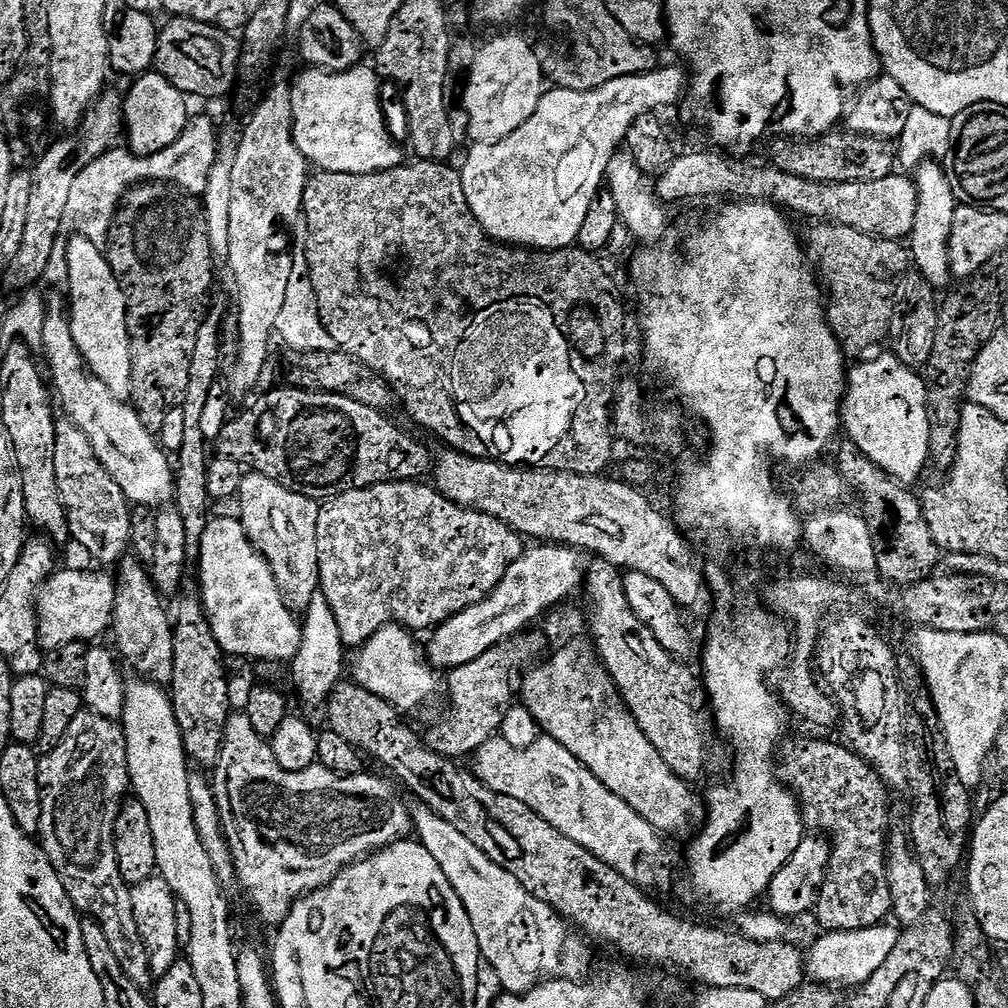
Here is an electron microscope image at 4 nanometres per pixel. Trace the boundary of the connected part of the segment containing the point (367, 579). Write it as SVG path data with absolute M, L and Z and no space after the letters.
M397 480L391 484L375 484L369 488L359 488L344 492L341 496L333 496L320 509L318 518L318 566L320 567L320 591L330 602L334 610L334 618L338 618L338 630L342 634L345 645L361 646L387 624L398 624L409 630L416 628L435 629L444 624L452 616L474 606L488 598L493 590L499 586L500 580L507 572L507 568L526 551L525 541L519 532L503 524L498 517L485 512L475 512L472 508L464 508L460 504L447 500L435 487L424 482L411 480Z

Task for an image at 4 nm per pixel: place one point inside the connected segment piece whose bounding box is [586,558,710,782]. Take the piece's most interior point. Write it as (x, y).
(667, 700)

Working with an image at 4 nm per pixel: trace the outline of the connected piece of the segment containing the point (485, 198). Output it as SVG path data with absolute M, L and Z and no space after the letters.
M661 65L638 75L614 78L604 86L584 92L553 87L545 91L538 109L513 134L498 141L473 143L460 168L463 193L471 213L488 236L500 243L541 251L573 247L590 204L607 179L610 160L625 143L634 119L644 113L661 111L660 108L683 97L687 82L685 69L681 68Z

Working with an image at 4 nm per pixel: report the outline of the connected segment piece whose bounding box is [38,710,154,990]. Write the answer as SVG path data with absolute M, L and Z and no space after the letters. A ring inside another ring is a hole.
M81 710L78 718L70 722L70 730L66 730L60 745L50 754L40 756L42 822L38 840L44 853L50 858L54 870L60 875L62 886L71 898L77 913L95 918L98 926L102 926L102 931L106 933L110 947L114 949L118 966L126 970L126 978L130 978L134 986L148 990L154 984L150 958L146 942L142 942L138 922L134 918L132 888L122 878L118 854L114 850L114 822L118 818L118 810L130 792L127 753L124 729L117 721Z

